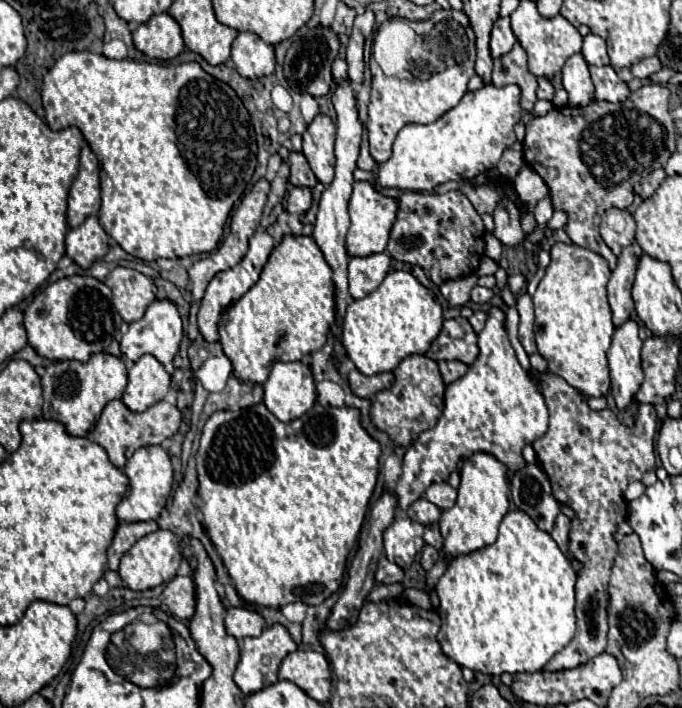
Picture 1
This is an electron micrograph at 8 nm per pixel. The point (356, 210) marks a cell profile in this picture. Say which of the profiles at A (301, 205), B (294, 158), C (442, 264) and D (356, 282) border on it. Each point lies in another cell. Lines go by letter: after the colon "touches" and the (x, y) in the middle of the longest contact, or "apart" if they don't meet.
A: apart
B: apart
C: touches (392, 225)
D: touches (367, 254)

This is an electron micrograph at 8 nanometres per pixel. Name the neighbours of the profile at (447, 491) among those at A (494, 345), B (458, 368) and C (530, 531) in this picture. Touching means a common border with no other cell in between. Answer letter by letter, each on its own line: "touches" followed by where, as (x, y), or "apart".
A: touches (431, 484)
B: apart
C: apart

